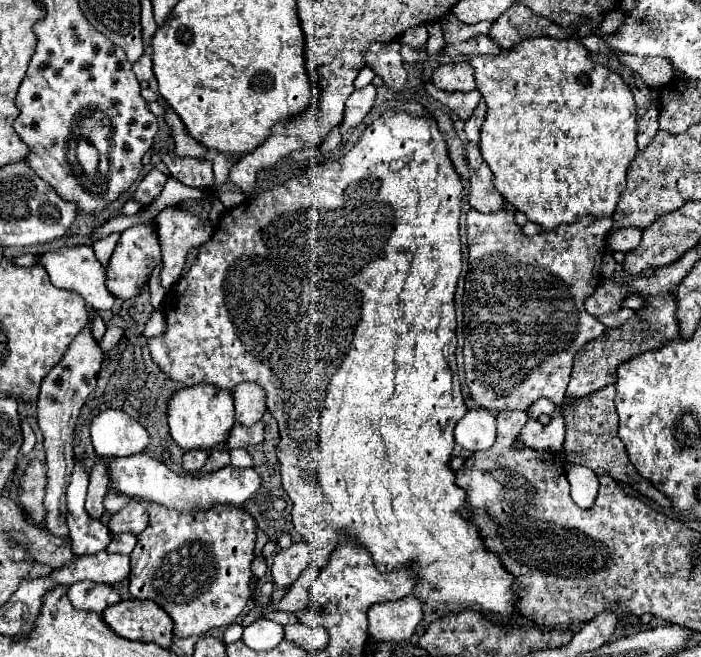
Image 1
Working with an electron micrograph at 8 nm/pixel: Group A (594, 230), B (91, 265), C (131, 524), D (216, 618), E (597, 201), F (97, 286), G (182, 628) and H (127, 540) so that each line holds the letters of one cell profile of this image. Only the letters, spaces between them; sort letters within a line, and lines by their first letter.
A
B F
C
D G
E
H

